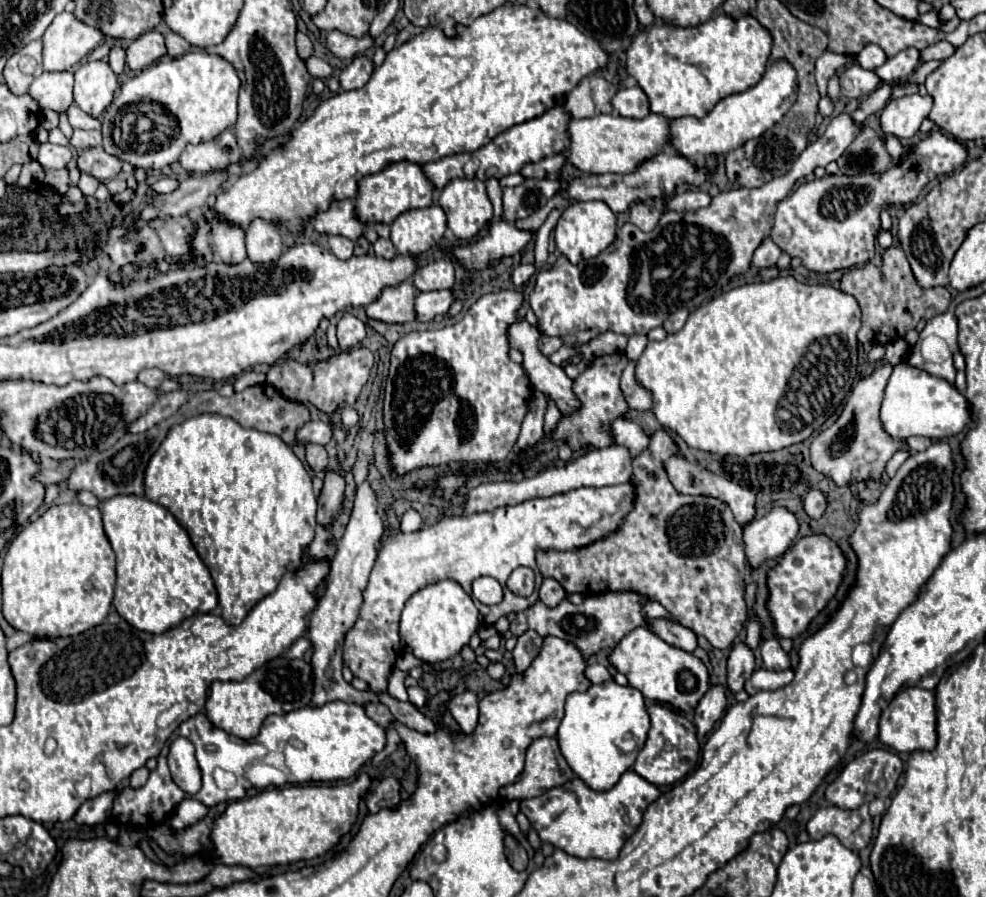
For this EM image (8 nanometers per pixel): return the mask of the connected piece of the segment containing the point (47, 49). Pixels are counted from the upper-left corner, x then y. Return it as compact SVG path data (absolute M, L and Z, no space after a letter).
M61 12L43 36L43 70L69 72L99 44L103 44L99 30L77 22L71 12Z

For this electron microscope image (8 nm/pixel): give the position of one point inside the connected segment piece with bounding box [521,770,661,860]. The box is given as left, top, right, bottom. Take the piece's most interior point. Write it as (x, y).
(587, 824)

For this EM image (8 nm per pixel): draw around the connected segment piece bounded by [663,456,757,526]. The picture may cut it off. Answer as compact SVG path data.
M671 456L669 460L665 460L663 466L665 466L667 474L669 474L669 480L671 480L673 488L679 494L687 494L687 496L711 496L711 498L717 498L717 500L725 502L731 508L735 520L741 526L745 526L747 522L751 522L755 518L755 514L757 514L755 502L757 500L755 500L755 492L753 490L749 490L745 486L739 486L737 482L731 482L731 480L727 480L727 478L707 470L707 468L701 468L697 462L689 462L683 456Z

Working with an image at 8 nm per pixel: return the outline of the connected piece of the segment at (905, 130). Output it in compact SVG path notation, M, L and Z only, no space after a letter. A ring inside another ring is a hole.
M903 96L899 100L891 98L881 114L883 136L895 136L897 140L913 138L919 132L921 122L927 118L933 106L931 96Z

